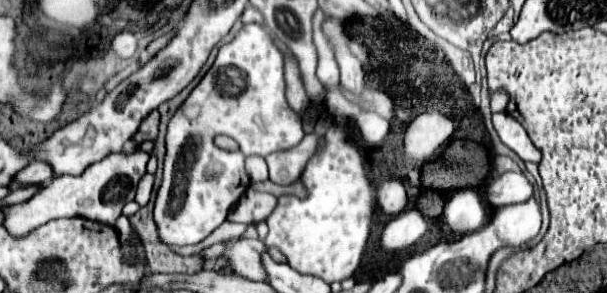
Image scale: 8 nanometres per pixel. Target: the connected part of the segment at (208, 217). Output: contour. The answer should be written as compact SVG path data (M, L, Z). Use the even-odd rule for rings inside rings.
M243 25L235 39L219 47L219 55L211 71L201 79L201 83L191 91L185 103L177 109L167 127L167 155L163 169L163 183L155 201L155 223L157 235L163 245L197 245L207 235L211 235L227 217L227 211L239 201L239 197L249 187L249 177L245 173L245 159L251 153L269 155L273 151L283 151L299 145L303 139L299 115L291 111L285 99L285 79L283 79L283 53L273 43L271 33L259 25ZM217 135L227 135L237 141L237 151L225 151L215 145Z

